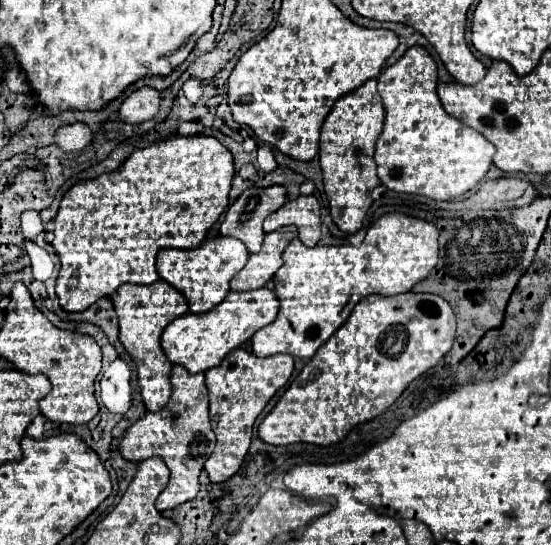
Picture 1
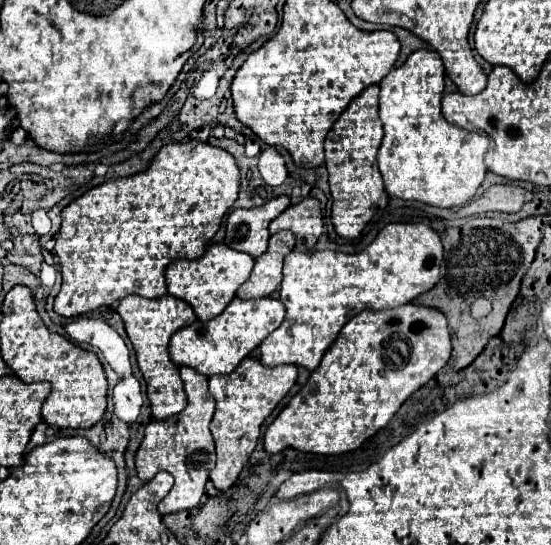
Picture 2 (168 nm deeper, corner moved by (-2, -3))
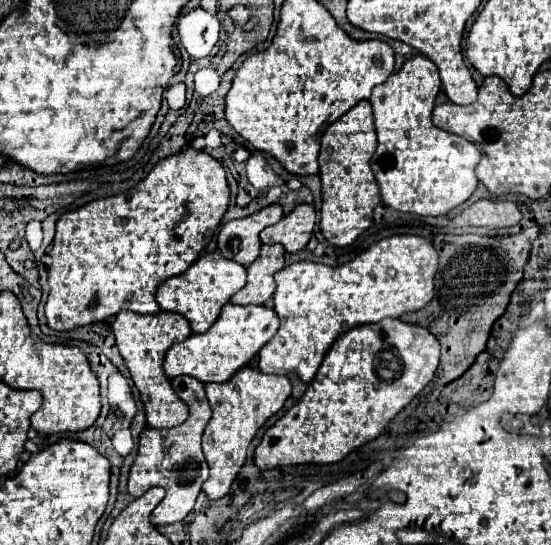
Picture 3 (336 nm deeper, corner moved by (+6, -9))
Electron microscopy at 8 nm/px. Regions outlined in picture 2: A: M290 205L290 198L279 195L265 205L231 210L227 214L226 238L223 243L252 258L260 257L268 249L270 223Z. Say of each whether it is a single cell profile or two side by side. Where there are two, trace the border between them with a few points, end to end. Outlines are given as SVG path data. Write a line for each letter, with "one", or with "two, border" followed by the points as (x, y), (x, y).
A: one

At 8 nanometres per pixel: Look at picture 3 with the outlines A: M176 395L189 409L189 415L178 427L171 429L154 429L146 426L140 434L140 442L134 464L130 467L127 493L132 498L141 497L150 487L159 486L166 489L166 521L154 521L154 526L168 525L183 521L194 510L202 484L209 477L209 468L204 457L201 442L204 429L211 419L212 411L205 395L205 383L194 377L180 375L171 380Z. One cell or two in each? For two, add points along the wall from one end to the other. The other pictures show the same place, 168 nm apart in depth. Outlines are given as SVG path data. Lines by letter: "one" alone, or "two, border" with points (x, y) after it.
A: one

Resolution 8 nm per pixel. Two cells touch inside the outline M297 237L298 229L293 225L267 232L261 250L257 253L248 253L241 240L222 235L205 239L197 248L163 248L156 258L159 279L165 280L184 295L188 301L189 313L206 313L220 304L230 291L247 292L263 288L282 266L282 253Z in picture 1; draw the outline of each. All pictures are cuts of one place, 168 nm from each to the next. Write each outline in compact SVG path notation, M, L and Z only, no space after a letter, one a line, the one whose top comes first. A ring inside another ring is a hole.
M293 225L265 233L260 252L249 253L244 268L232 277L229 285L231 291L247 292L263 288L282 266L282 253L297 237L298 229Z
M219 235L205 239L197 248L159 250L156 258L159 279L174 286L188 301L189 313L206 313L220 304L228 295L230 282L244 268L249 253L244 242L232 237Z

